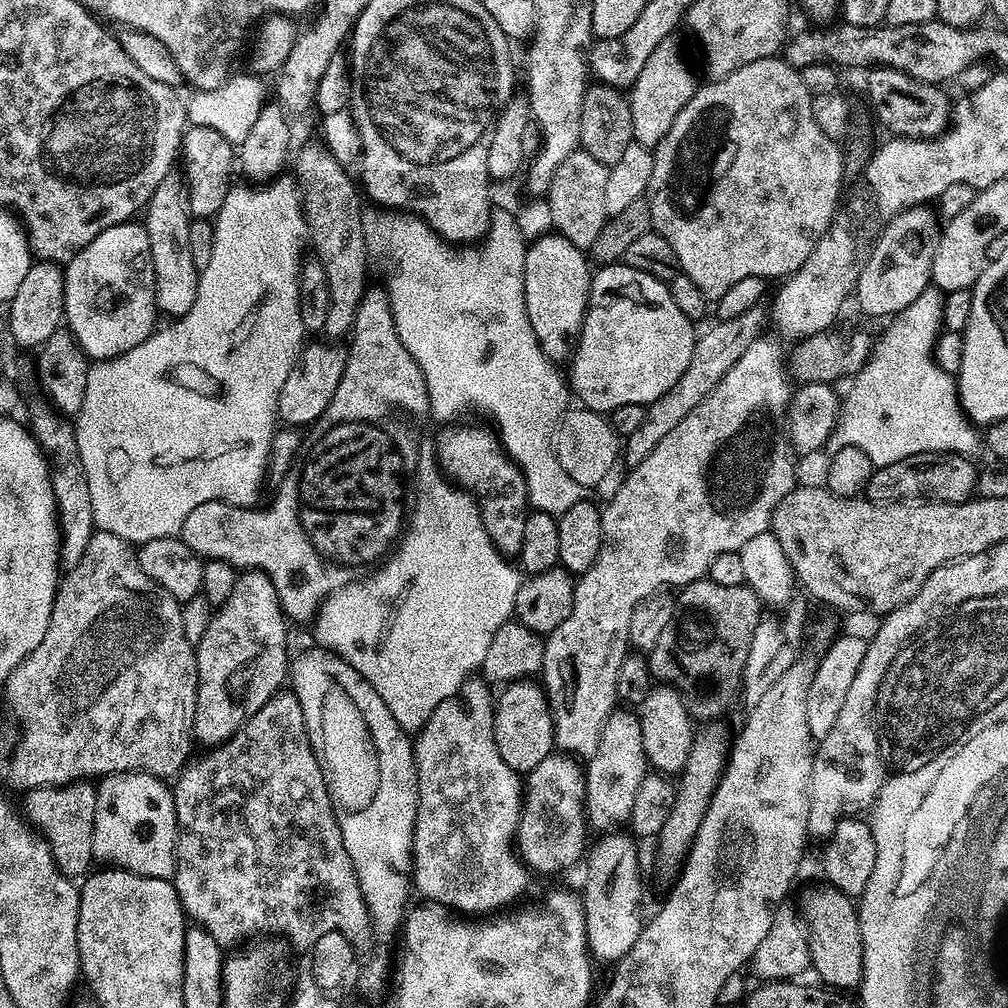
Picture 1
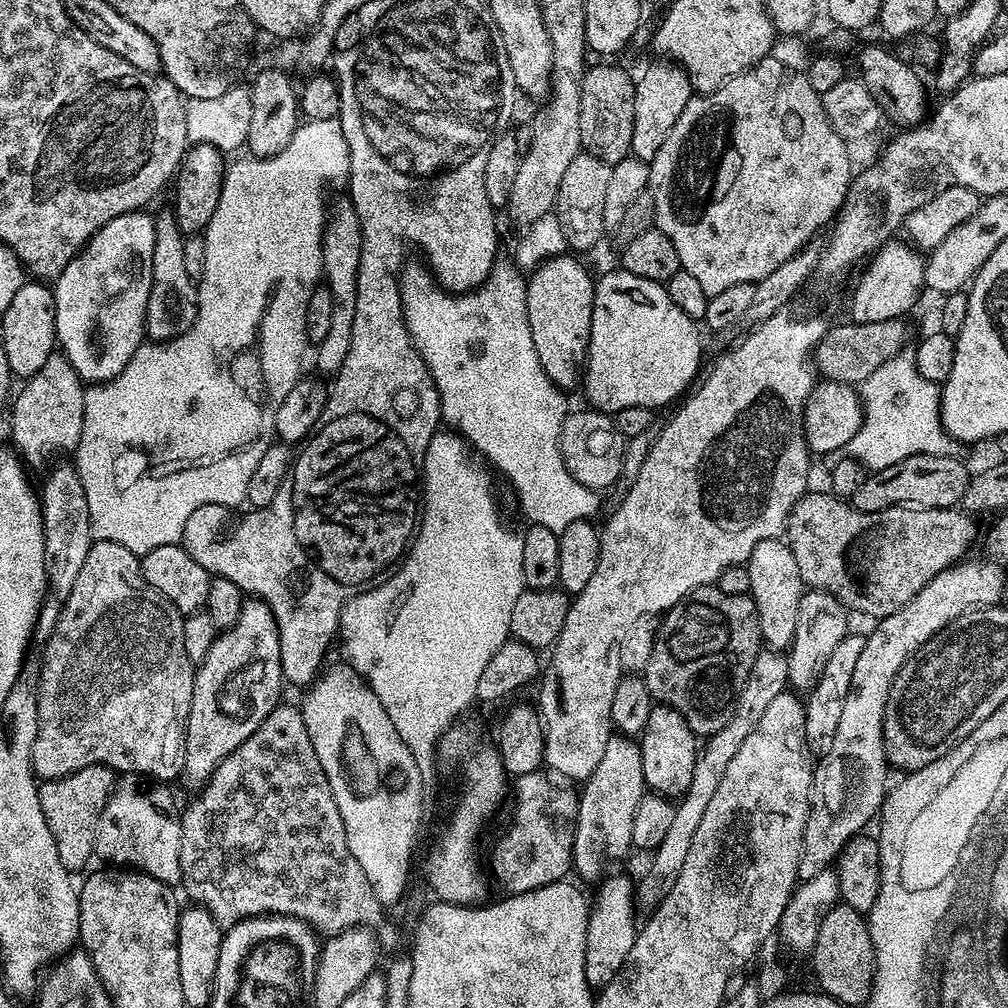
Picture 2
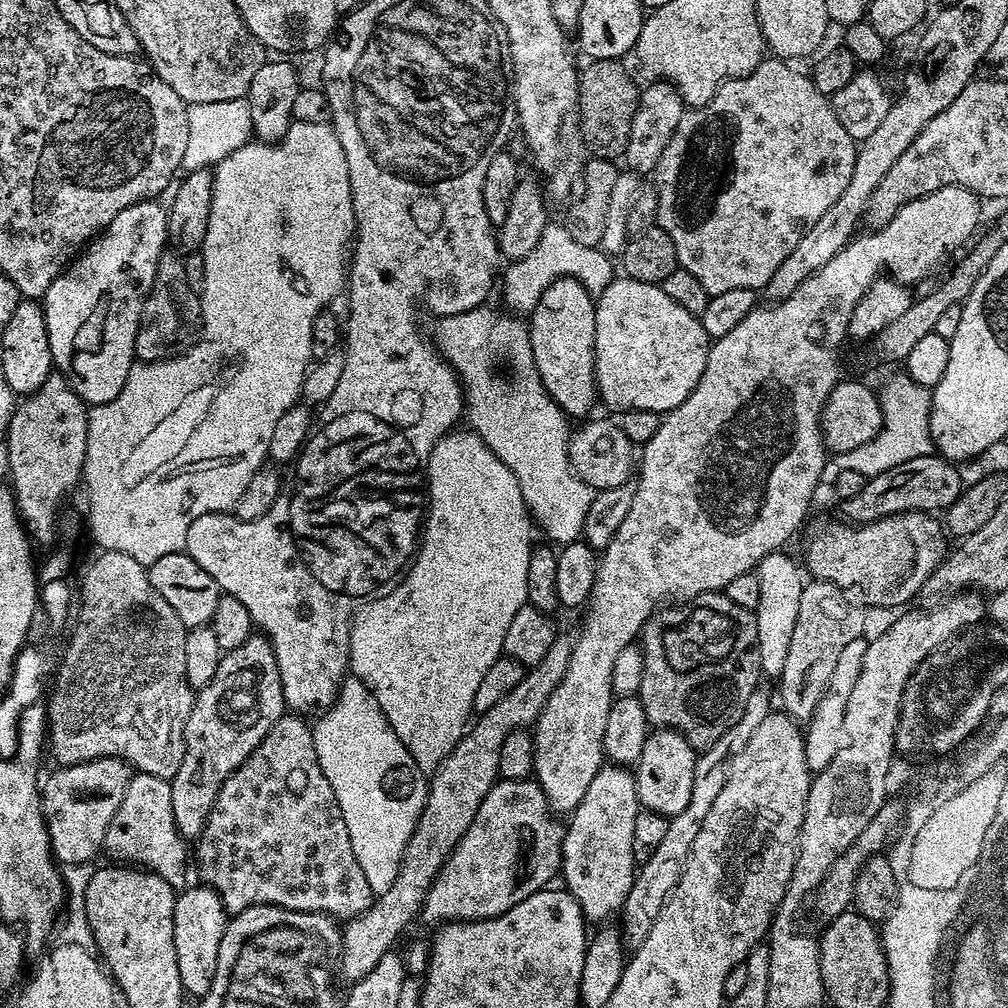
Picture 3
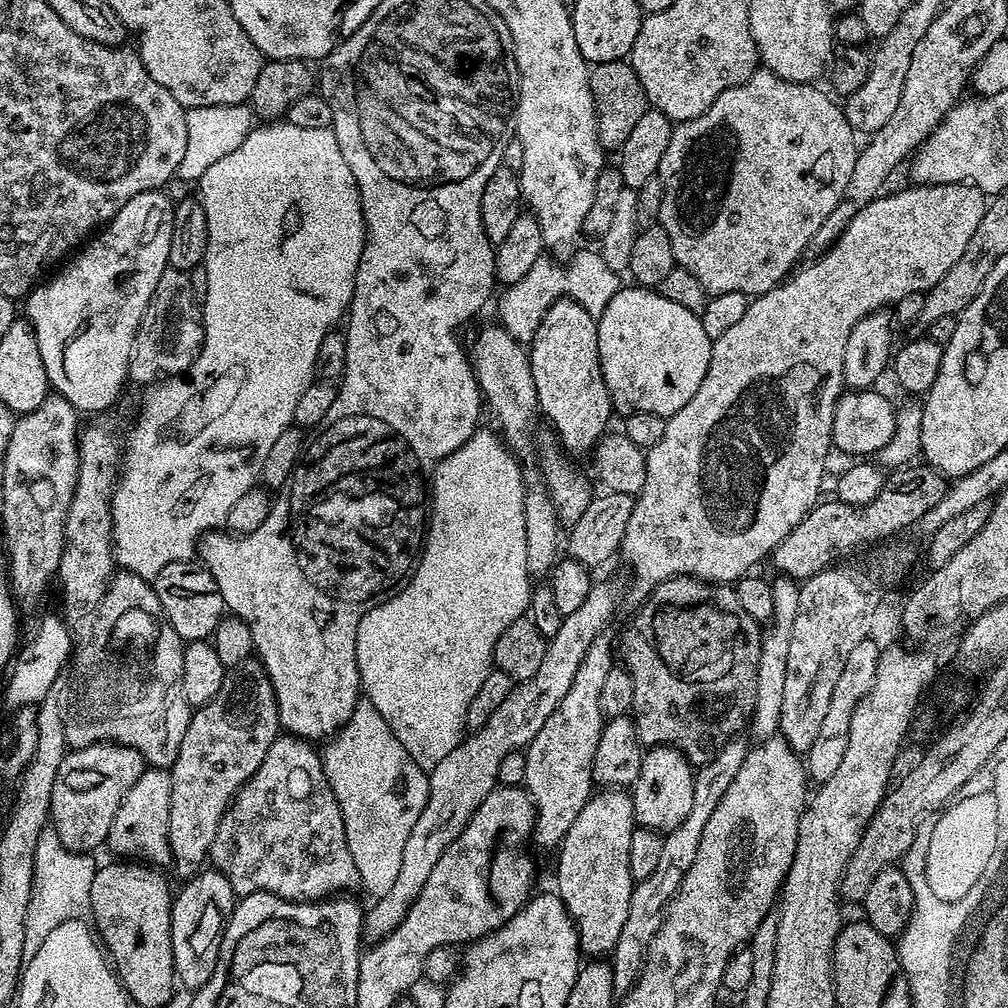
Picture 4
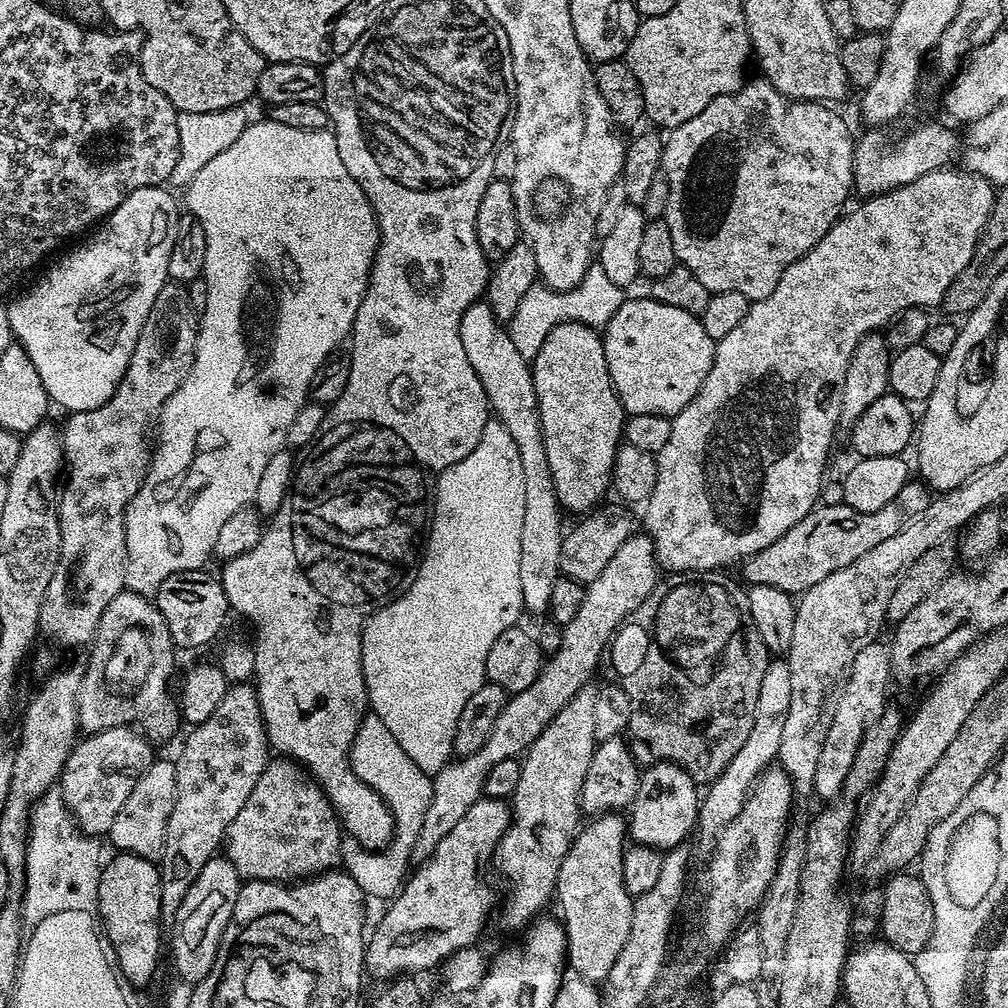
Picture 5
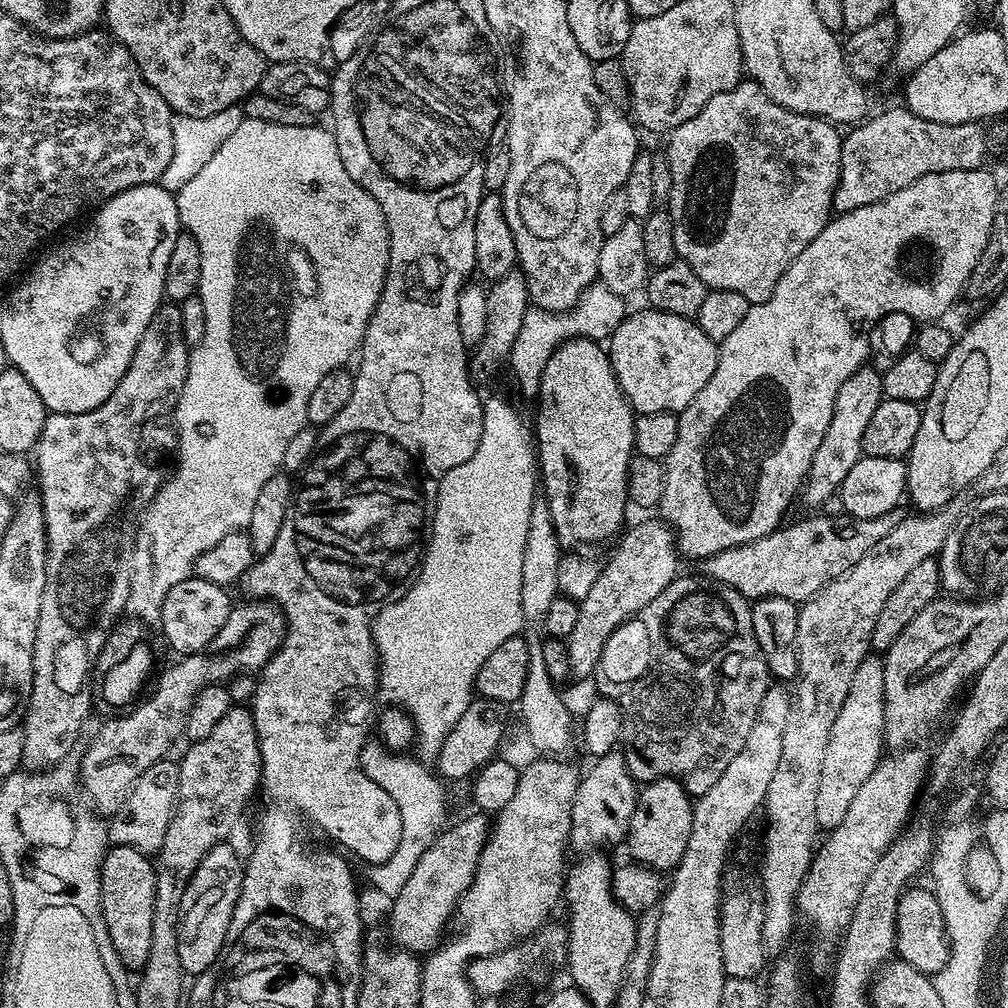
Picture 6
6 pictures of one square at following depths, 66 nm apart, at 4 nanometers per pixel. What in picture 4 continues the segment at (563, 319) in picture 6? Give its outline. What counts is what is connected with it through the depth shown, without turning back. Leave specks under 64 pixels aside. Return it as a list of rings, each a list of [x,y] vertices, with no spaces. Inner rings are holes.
[[[599,251],[579,252],[571,257],[573,260],[569,268],[559,268],[558,265],[551,264],[547,258],[536,260],[534,266],[530,266],[528,274],[503,289],[498,320],[520,344],[531,345],[546,310],[555,300],[561,298],[576,300],[591,316],[598,318],[602,310],[606,310],[610,298],[614,298],[616,291],[622,287],[621,277],[614,270],[610,270],[610,266],[606,266]]]

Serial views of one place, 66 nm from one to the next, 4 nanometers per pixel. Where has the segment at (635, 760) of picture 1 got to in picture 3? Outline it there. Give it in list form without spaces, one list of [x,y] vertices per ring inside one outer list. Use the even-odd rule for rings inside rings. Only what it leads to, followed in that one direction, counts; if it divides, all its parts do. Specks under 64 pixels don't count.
[[[601,766],[594,782],[590,782],[582,802],[578,802],[578,806],[571,812],[569,820],[572,821],[566,824],[560,855],[560,871],[563,887],[578,902],[585,921],[608,922],[612,915],[613,919],[623,909],[626,894],[630,894],[632,878],[638,871],[638,852],[634,848],[634,818],[638,818],[641,811],[635,775],[624,766]]]

